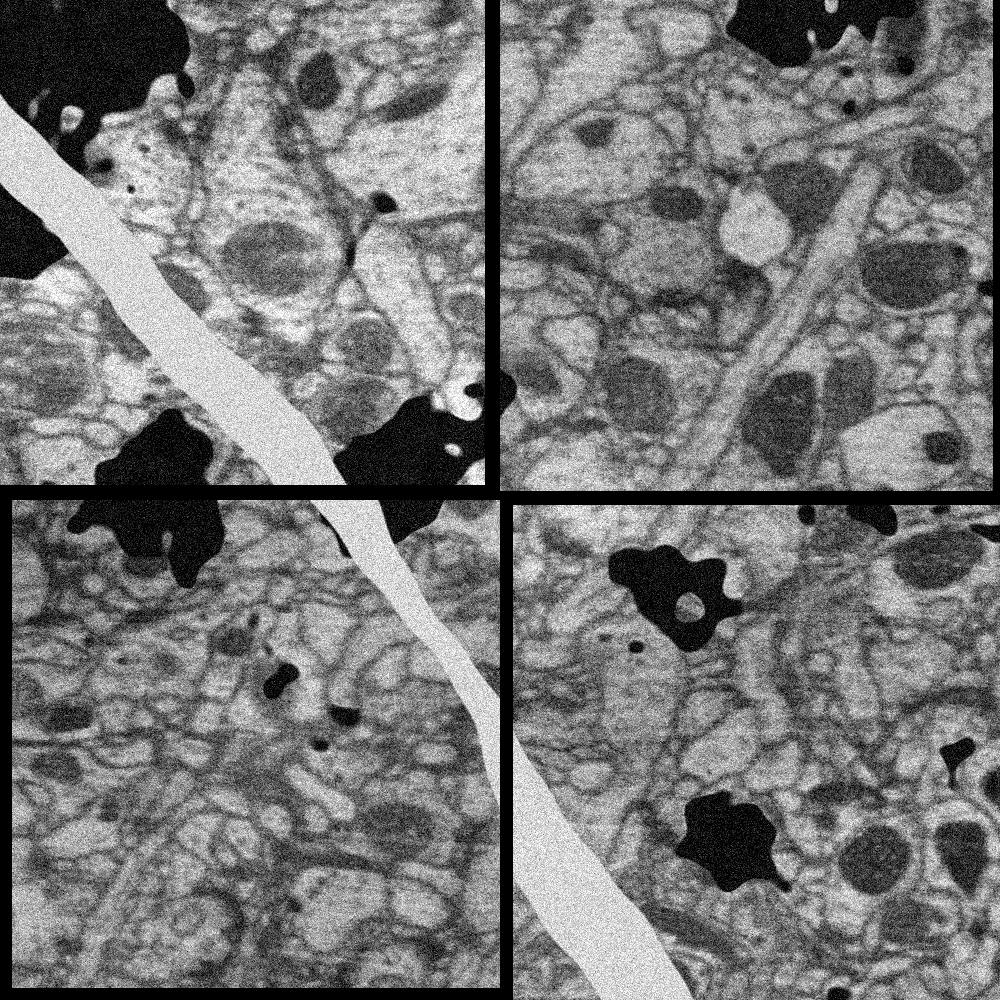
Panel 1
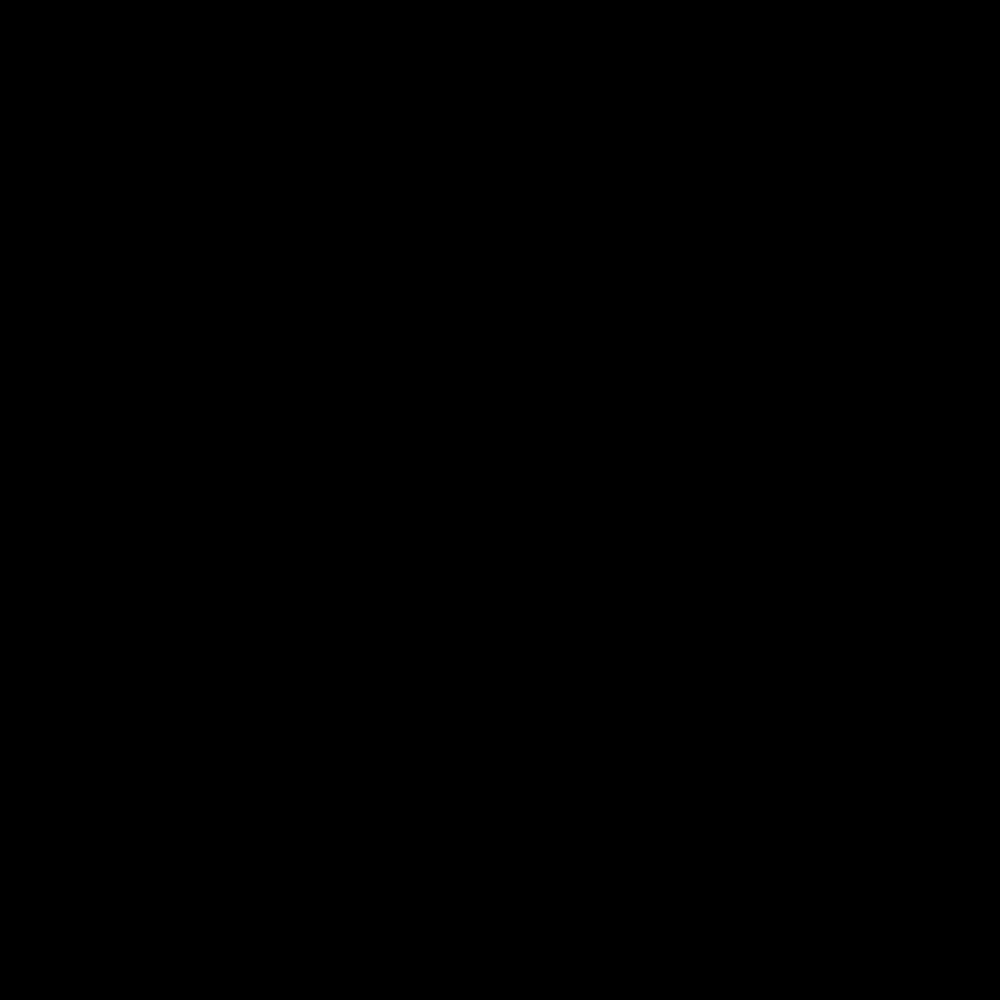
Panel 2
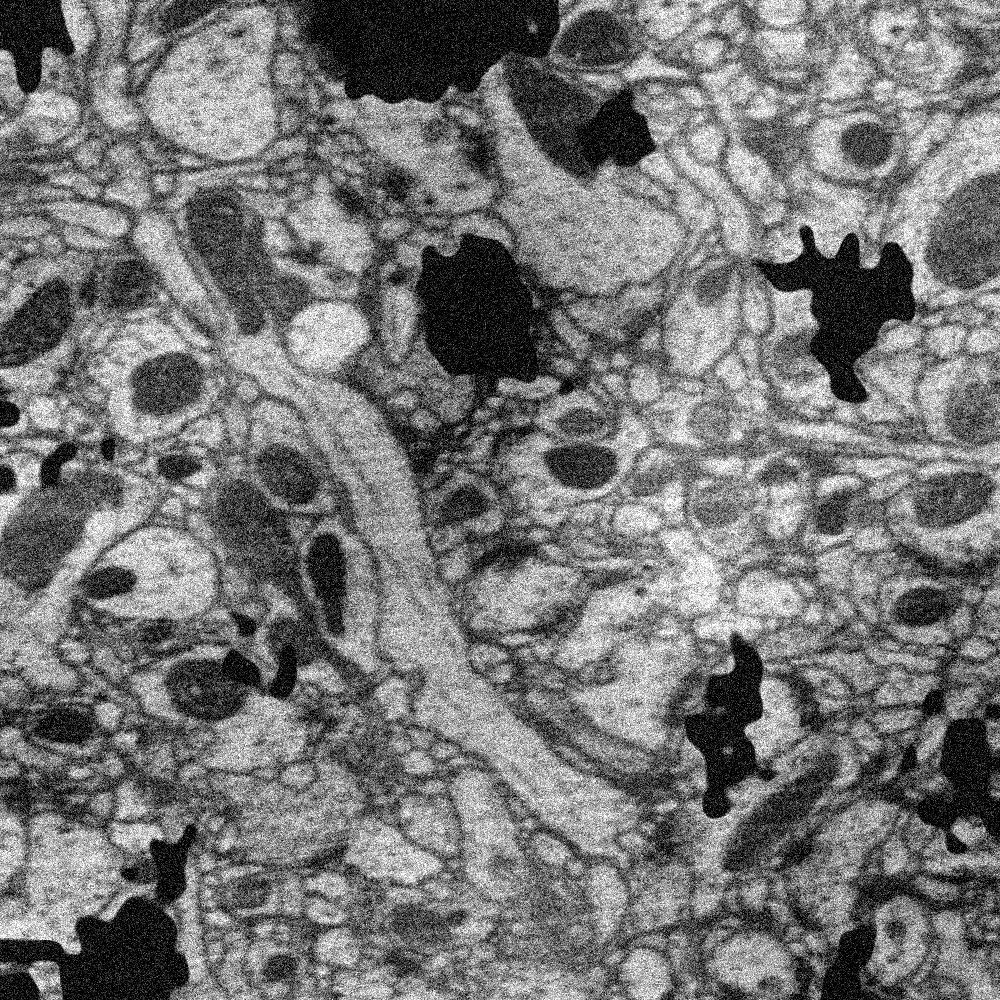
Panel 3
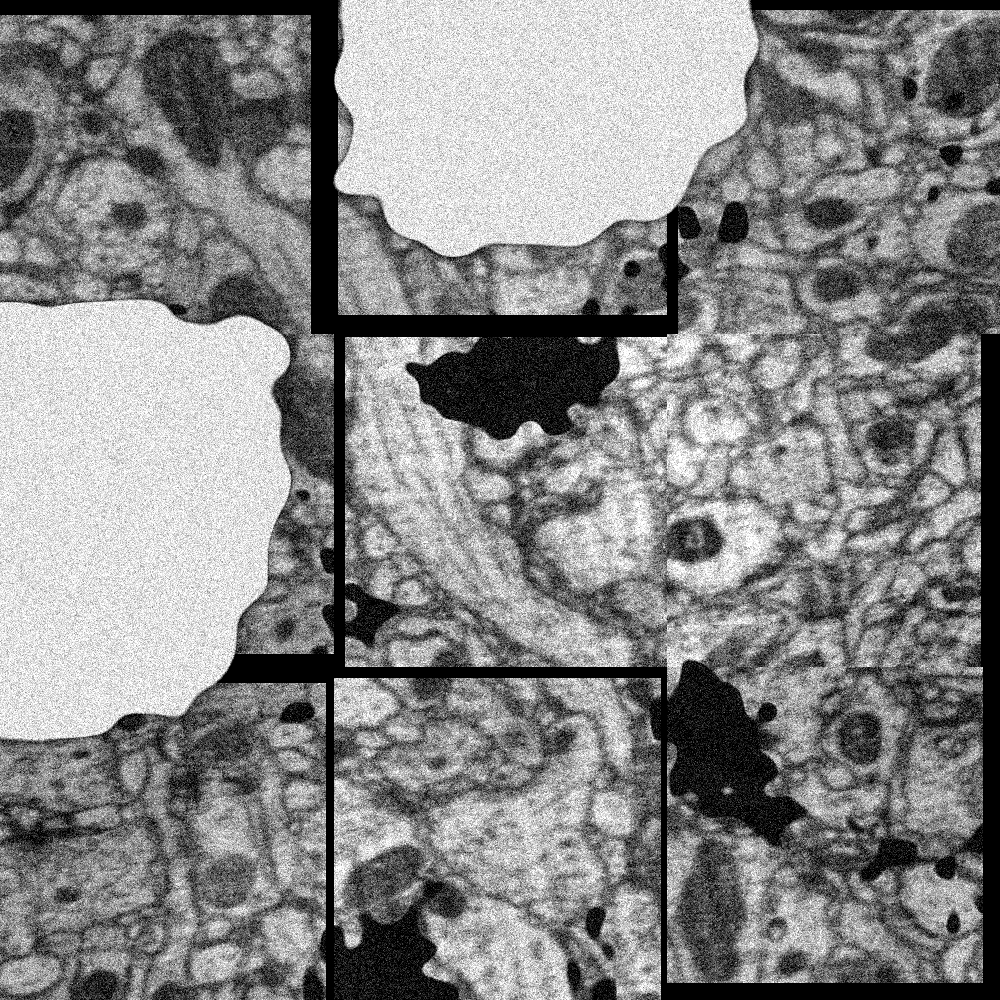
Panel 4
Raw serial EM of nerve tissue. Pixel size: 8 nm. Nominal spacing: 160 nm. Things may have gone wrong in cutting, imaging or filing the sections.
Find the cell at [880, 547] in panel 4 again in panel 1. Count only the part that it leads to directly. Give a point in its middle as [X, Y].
[219, 683]

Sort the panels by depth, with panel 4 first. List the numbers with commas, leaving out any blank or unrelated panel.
4, 3, 1

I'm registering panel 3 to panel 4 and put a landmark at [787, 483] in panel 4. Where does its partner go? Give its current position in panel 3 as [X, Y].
[824, 651]

